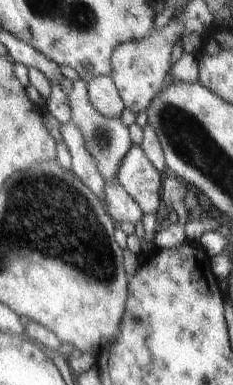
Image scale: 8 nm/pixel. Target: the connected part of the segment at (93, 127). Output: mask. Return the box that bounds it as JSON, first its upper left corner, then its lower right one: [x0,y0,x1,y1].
[66,78,134,183]

